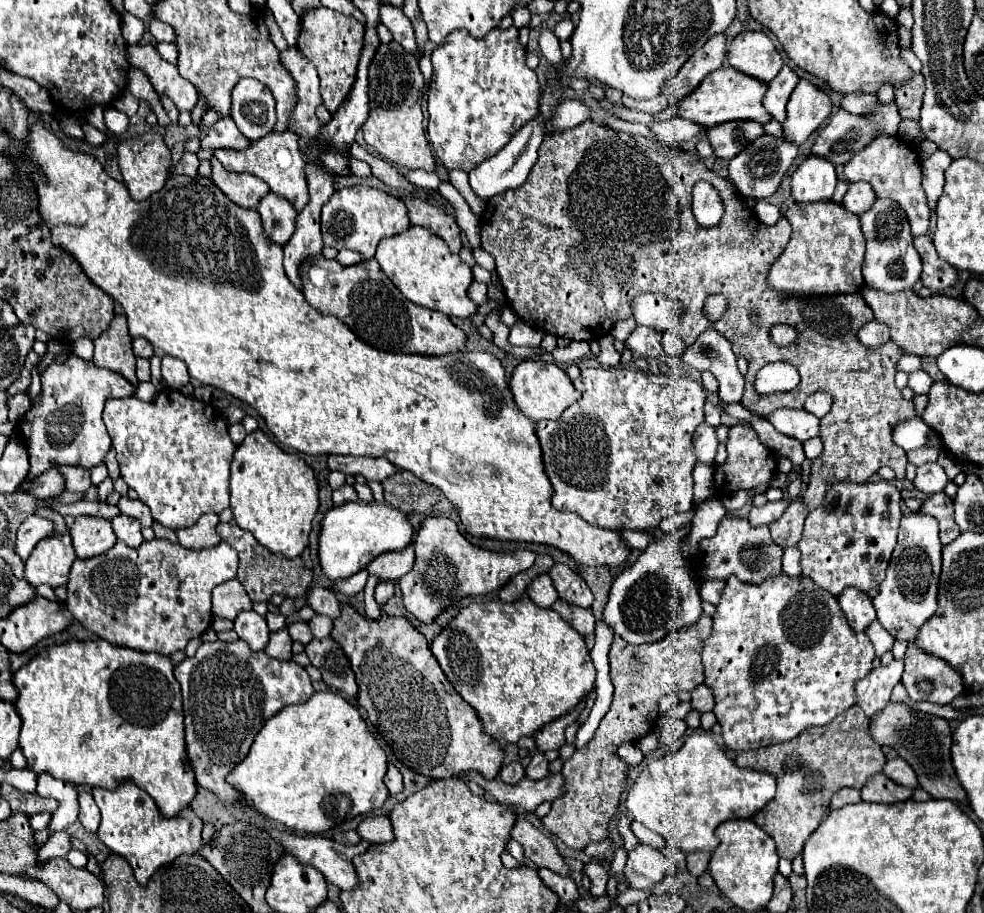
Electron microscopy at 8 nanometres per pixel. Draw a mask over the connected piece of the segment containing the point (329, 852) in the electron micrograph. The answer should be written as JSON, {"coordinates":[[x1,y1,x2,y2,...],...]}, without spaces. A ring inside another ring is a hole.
{"coordinates":[[269,830,269,834,273,838,277,838,279,844,285,846,285,852,293,854,299,862,305,862,305,864,311,864,315,866,317,870,321,870,327,878,327,882,335,884,337,888,341,890,351,890,357,886,357,874,355,874,355,868,353,868,353,856,355,854,361,854,369,848,369,842,359,842,355,846,349,846,349,844,339,844,331,838,321,838,321,836,297,836,297,834,291,834,291,832,277,832,277,830]]}

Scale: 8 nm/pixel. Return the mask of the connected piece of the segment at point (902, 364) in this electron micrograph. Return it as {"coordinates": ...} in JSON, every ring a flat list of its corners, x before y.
{"coordinates":[[903,355,897,363,897,371,907,373,921,369,921,358,915,355]]}

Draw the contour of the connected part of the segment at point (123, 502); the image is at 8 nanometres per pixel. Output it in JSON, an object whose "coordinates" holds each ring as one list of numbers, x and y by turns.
{"coordinates":[[121,498,121,500,119,500,119,508,121,508,121,514,127,514,127,516,133,516,135,520,139,520,139,524,141,524,143,528,153,524,151,510,149,510,149,506,145,506,141,500]]}

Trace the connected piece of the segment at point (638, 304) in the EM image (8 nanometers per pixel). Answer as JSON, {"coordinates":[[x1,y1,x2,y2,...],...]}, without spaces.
{"coordinates":[[641,294,633,298,631,308,637,324,661,332,675,328,681,318,681,302,669,302,665,294]]}

